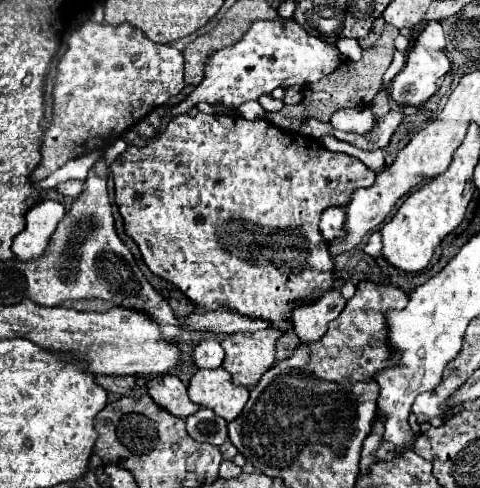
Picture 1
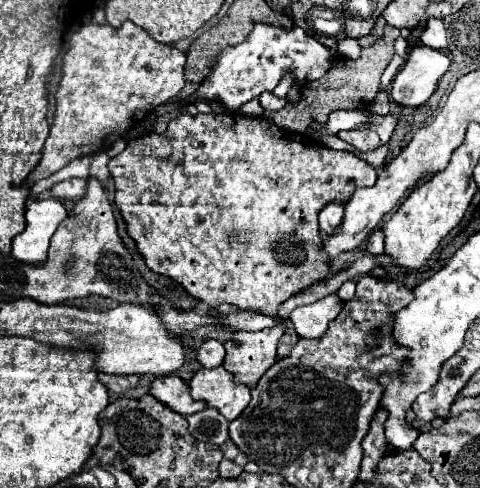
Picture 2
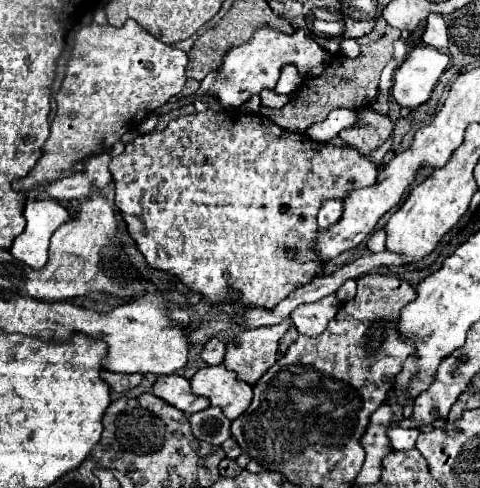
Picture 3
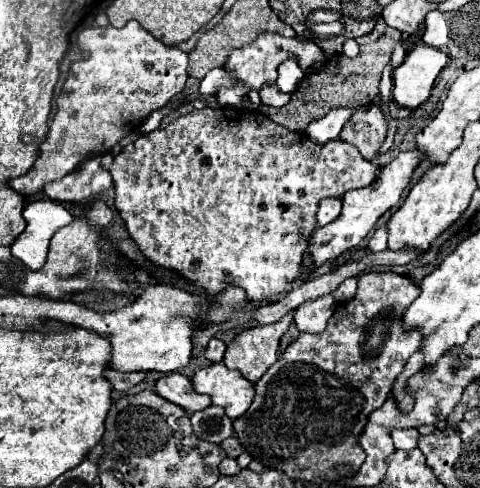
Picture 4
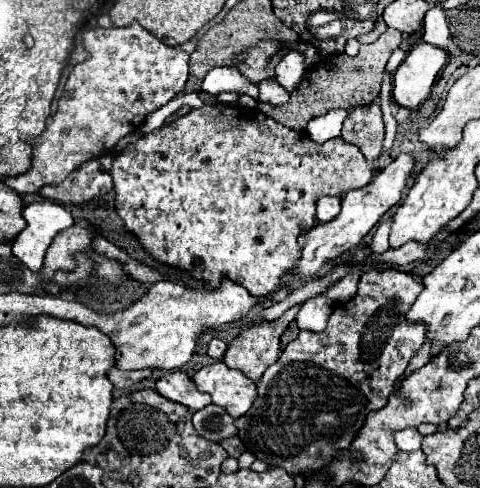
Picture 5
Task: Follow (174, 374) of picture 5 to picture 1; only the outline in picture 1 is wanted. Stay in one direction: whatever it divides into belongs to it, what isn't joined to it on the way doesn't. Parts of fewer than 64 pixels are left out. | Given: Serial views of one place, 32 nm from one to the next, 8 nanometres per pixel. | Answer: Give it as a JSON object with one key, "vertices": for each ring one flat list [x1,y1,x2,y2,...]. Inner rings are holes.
{"vertices":[[174,374,156,376,148,382,148,394,156,400,158,406,166,408,170,414,186,418,192,412,200,410,200,404,194,404,188,398,188,388,182,384,182,380]]}

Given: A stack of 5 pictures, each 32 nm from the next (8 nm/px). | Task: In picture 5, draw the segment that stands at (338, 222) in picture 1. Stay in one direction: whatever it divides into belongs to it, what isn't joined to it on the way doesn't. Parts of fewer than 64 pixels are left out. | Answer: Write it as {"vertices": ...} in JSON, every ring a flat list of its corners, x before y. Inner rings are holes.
{"vertices":[[324,196,316,202,316,218,320,222,332,220,332,216,336,216,338,212,340,212,340,198,338,196]]}

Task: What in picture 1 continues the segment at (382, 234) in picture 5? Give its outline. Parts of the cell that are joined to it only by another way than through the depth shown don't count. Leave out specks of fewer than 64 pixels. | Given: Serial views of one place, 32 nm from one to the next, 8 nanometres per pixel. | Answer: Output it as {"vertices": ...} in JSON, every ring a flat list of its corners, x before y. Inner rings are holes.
{"vertices":[[374,232,374,234,370,236,368,244,364,246,364,252,370,254,370,256,374,256,374,258,378,258,378,256,382,254,382,234,380,234,380,232]]}

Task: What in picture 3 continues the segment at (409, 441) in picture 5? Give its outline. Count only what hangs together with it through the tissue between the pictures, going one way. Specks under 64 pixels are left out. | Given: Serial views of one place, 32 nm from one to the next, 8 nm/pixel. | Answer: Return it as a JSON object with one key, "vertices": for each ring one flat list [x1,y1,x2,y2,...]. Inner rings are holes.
{"vertices":[[396,426,388,430,388,436,390,436,392,446,396,450,410,450,410,448,414,448,418,434,420,434,418,430,406,430,406,428,396,428]]}

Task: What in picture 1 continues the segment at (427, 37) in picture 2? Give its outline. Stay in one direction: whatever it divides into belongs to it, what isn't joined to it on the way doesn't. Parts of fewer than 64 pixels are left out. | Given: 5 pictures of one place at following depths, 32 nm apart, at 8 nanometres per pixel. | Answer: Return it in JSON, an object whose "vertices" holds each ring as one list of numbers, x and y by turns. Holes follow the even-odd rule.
{"vertices":[[436,20,428,22,428,26,426,26,424,32,418,36,416,42,418,42,418,44,424,44,424,48,440,48,440,50,444,50,444,46,446,46,446,36,444,36,442,24,436,22]]}

